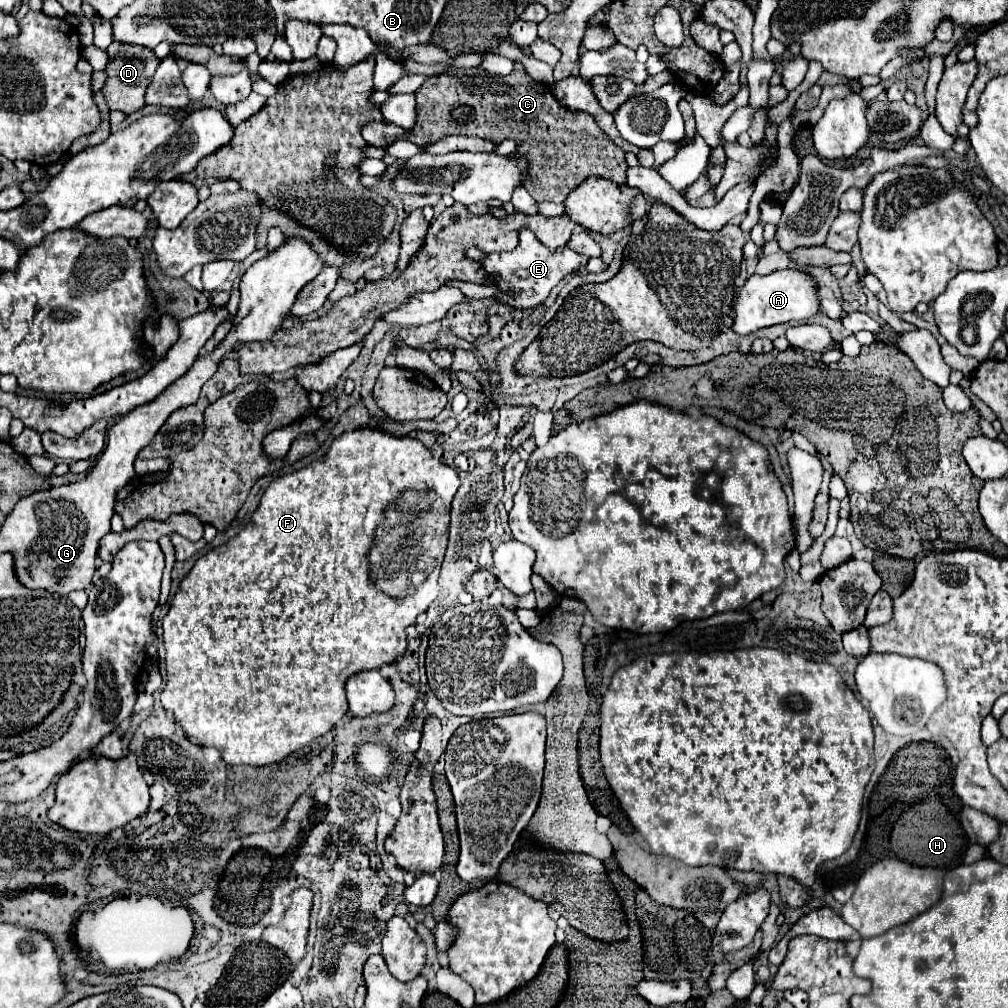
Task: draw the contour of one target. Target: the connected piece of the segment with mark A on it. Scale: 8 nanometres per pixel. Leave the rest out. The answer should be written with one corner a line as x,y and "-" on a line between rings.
776,270
768,276
752,274
736,292
736,302
732,310
732,330
738,336
752,334
766,326
776,326
784,322
800,322
808,320
820,310
820,300
816,296
816,284
812,276
800,270

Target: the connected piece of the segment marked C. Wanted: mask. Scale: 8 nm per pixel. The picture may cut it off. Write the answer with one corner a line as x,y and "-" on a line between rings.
520,62
514,64
514,70
508,76
490,76
488,72
442,72
432,76
422,88
416,90
416,102
418,102
418,124
414,126
410,140
418,146
434,144
444,136
450,134
462,134
462,136
480,136
490,138
494,142
502,142
506,138
514,138
518,142
518,148
530,152
534,156
534,168
538,168
538,156
550,156
550,164
546,168
538,168
538,180
526,188
530,196
536,202
564,202
566,196
578,188
588,176
608,178
616,184
626,182
626,160
624,150
618,148
586,112
566,112
554,100
554,94
550,88
526,74

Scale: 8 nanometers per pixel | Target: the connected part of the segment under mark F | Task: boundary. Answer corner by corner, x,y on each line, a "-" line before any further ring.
362,428
362,430
346,432
346,434
342,434
340,438
336,438
336,440
332,442
330,450
326,452
326,456
322,456
322,458
316,460
314,464
310,464
310,466
306,466
306,468
302,468
302,470
298,470
298,472
292,472
292,474
286,474
286,476
276,478
276,480
268,486
268,490
264,492
264,496
262,496
262,500
260,500
260,506
258,506
258,510
252,514
248,526
246,526
240,534
236,534
232,540
228,540
226,544
222,544
222,546
210,550
210,552
204,554
204,556
200,556
200,558
196,560
192,572
188,572
188,576
180,582
180,588
178,588
176,596
174,596
174,600
170,602
170,610
168,610
168,614
164,616
164,622
162,622
162,628
164,628
164,646
166,646
166,672
168,672
168,682
166,682
166,688
162,690
162,706
174,714
174,718
176,718
178,724
186,730
186,734
192,736
192,738
196,738
198,744
218,748
222,760
224,760
226,764
230,764
230,766
232,766
232,764
248,764
248,766
266,766
266,764
276,764
276,762
284,760
286,756
290,756
292,752
300,750
302,746
310,744
314,738
320,738
320,736
324,736
326,732
330,732
330,730
336,726
336,722
338,722
338,720
348,712
346,690
344,690
346,680
348,680
352,674
358,674
358,672
364,672
364,670
378,670
380,666
384,666
384,664
392,664
394,660
398,660
398,658
406,652
406,628
412,626
412,624
414,624
414,618
416,618
418,614
426,612
428,606
430,606
430,604
436,600
436,596
438,596
438,588
436,588
438,584
426,584
426,588
418,588
418,592
414,592
414,596
406,596
406,600
390,600
390,596
382,596
382,592
378,592
378,588
374,588
374,584
370,584
370,578
366,578
366,574
370,574
370,560
366,560
366,548
370,548
372,542
374,542
372,536
374,536
374,530
378,528
378,520
382,522
382,518
374,518
374,512
376,512
374,508
382,508
382,514
384,514
384,512
386,512
386,504
392,502
392,500
396,500
396,492
404,492
404,490
414,490
414,492
432,492
434,496
418,496
418,498
422,500
422,506
426,506
426,508
450,508
450,502
452,502
452,498
454,498
458,486
460,486
458,472
456,472
454,468
450,468
448,464
444,464
442,460
434,458
432,452
430,452
430,450
428,450
420,440
414,440
414,438
410,438
410,436
396,438
396,436
390,436
390,434
380,432
378,428

